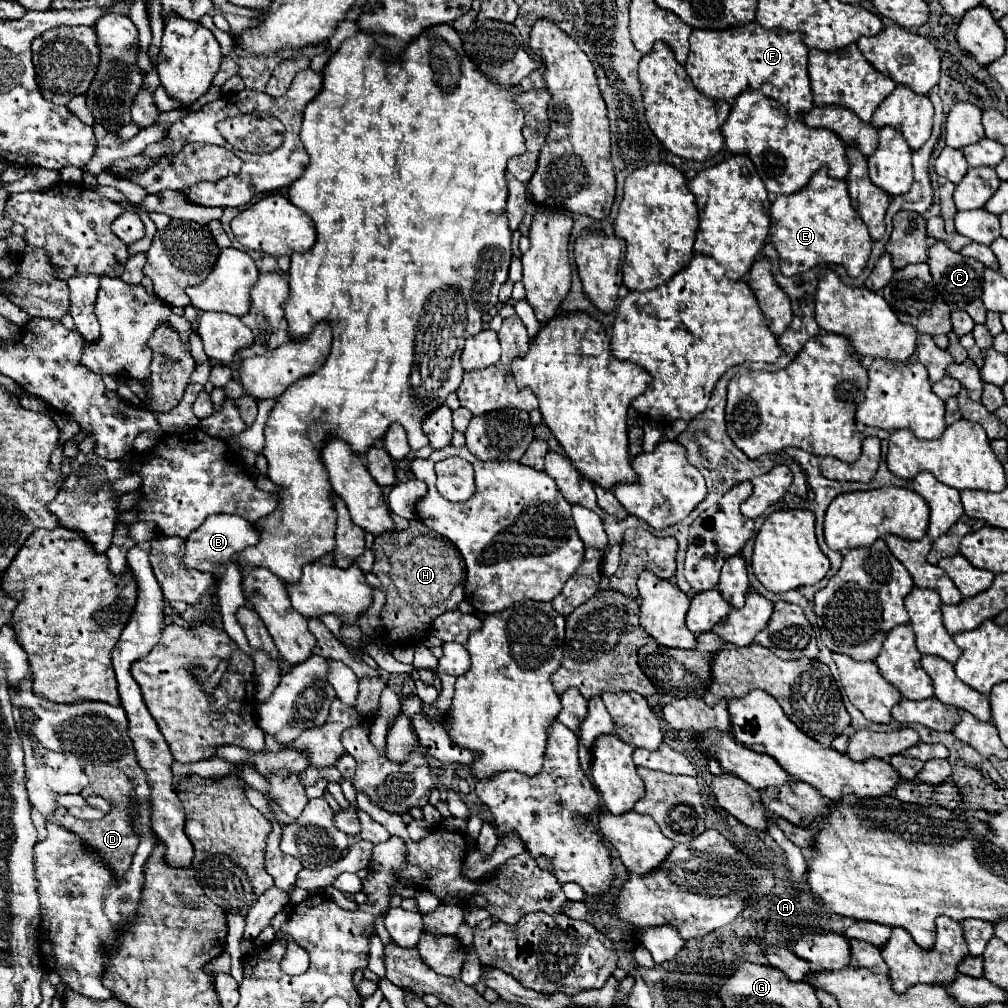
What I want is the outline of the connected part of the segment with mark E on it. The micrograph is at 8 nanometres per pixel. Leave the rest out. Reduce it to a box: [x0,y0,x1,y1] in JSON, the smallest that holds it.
[770,167,874,277]

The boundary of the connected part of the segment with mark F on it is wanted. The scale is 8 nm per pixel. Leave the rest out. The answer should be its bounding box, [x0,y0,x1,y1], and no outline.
[684,21,814,119]

